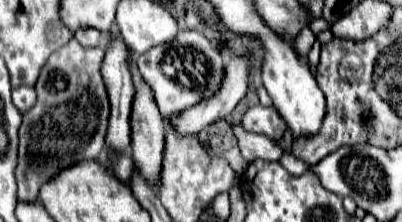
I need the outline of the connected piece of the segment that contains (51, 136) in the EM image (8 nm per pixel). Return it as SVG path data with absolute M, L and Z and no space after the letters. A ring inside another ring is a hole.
M72 37L62 49L52 53L42 67L34 85L38 99L34 107L24 113L20 125L16 167L20 201L36 201L40 185L60 169L82 159L98 159L104 151L110 103L106 99L106 85L102 85L102 55L104 51L100 47L86 49Z

